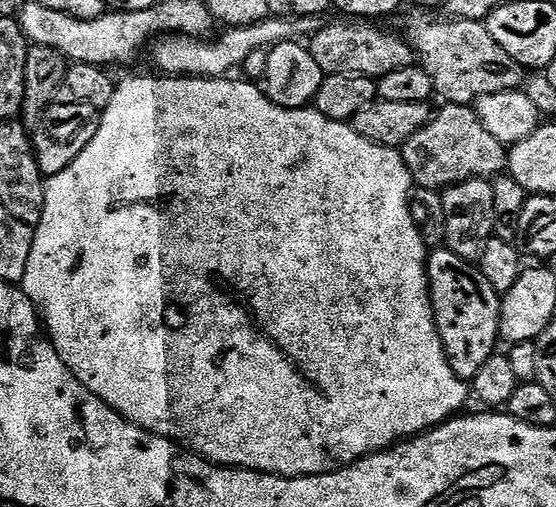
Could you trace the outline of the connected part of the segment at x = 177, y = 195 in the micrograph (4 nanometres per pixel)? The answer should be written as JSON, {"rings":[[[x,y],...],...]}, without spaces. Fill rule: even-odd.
{"rings":[[[153,76],[153,77],[157,77],[157,78],[129,78],[129,79],[127,79],[127,80],[126,80],[126,82],[120,82],[120,81],[118,81],[118,82],[117,82],[117,83],[116,83],[116,85],[114,85],[114,87],[113,87],[113,95],[112,95],[112,96],[111,96],[111,104],[107,104],[107,108],[106,108],[106,109],[105,109],[105,111],[104,111],[104,112],[103,112],[103,116],[102,116],[102,117],[101,117],[101,123],[100,123],[100,124],[99,124],[99,128],[98,128],[98,129],[97,129],[97,131],[96,131],[96,132],[95,132],[95,136],[91,136],[91,144],[87,144],[87,148],[83,148],[83,152],[79,152],[79,156],[75,156],[75,160],[71,160],[71,164],[67,164],[67,168],[63,168],[63,172],[59,172],[59,173],[58,173],[58,174],[51,174],[51,175],[48,175],[48,178],[47,178],[47,181],[46,181],[46,184],[45,184],[45,203],[44,203],[44,204],[43,204],[43,212],[42,212],[42,213],[41,213],[41,219],[40,219],[40,220],[39,220],[39,224],[38,224],[38,225],[37,225],[37,231],[36,231],[36,232],[35,232],[35,240],[34,240],[34,241],[33,241],[33,243],[32,243],[32,244],[31,244],[31,252],[30,252],[30,253],[29,253],[29,255],[28,255],[28,256],[27,256],[27,272],[26,272],[26,273],[25,273],[25,275],[24,275],[24,276],[23,276],[23,280],[22,280],[22,281],[21,281],[21,282],[20,282],[20,284],[19,284],[19,286],[20,286],[20,289],[22,289],[22,290],[24,290],[24,291],[25,291],[25,294],[26,294],[26,295],[27,295],[27,296],[28,296],[28,297],[29,297],[29,298],[30,298],[30,300],[31,300],[31,301],[32,301],[32,302],[33,302],[33,307],[34,307],[34,308],[36,308],[36,309],[37,309],[37,313],[38,313],[38,315],[39,315],[39,317],[40,317],[40,319],[41,319],[41,321],[42,321],[42,323],[43,323],[43,330],[44,330],[44,333],[45,333],[45,334],[46,334],[46,335],[47,335],[47,337],[48,337],[48,339],[49,339],[49,341],[50,341],[50,342],[52,342],[52,344],[53,344],[53,347],[54,347],[54,348],[55,348],[55,352],[59,352],[59,356],[60,356],[60,357],[61,357],[61,359],[62,359],[62,360],[63,360],[63,364],[67,364],[67,368],[68,368],[68,369],[69,369],[69,370],[70,370],[70,371],[71,371],[71,373],[72,373],[72,374],[73,374],[73,375],[74,375],[74,376],[75,376],[75,377],[77,377],[77,379],[78,379],[78,380],[79,380],[79,384],[83,384],[83,388],[87,388],[87,389],[88,389],[88,390],[89,390],[89,391],[90,391],[90,392],[91,392],[91,393],[93,393],[93,394],[94,394],[94,395],[95,395],[95,396],[99,396],[99,400],[103,400],[103,404],[107,404],[107,405],[108,405],[108,406],[110,406],[110,408],[111,408],[111,409],[112,409],[112,410],[117,410],[117,411],[119,411],[119,412],[120,412],[120,414],[122,414],[122,416],[124,416],[124,417],[125,417],[125,419],[127,419],[127,420],[128,420],[128,422],[130,422],[130,423],[131,423],[131,424],[135,424],[135,425],[136,425],[136,426],[138,426],[138,427],[139,427],[139,428],[143,428],[143,429],[144,429],[144,430],[146,430],[146,431],[147,431],[147,432],[151,432],[151,433],[152,433],[152,434],[158,434],[158,435],[159,435],[159,436],[163,436],[163,437],[164,437],[164,438],[170,438],[170,439],[171,439],[171,441],[173,441],[173,442],[176,442],[176,443],[177,443],[177,445],[178,445],[178,446],[180,446],[180,447],[182,447],[182,448],[188,448],[188,449],[189,449],[189,450],[190,450],[190,451],[192,451],[192,453],[194,453],[194,454],[199,454],[199,455],[201,455],[201,457],[203,457],[203,458],[206,458],[206,459],[207,459],[207,461],[208,461],[208,462],[215,462],[215,463],[217,463],[217,465],[218,465],[218,466],[227,466],[227,467],[230,467],[230,468],[236,468],[236,469],[238,469],[238,470],[257,470],[257,471],[258,471],[258,472],[259,472],[259,473],[260,473],[260,474],[277,474],[277,475],[278,475],[278,476],[280,476],[280,478],[306,478],[306,477],[307,477],[307,476],[315,476],[315,475],[316,475],[316,474],[330,474],[330,473],[331,473],[331,472],[335,472],[335,471],[336,471],[336,470],[344,470],[344,469],[345,469],[345,467],[346,467],[346,466],[350,466],[350,464],[351,464],[351,463],[352,463],[352,462],[357,462],[357,461],[358,461],[358,460],[360,460],[360,459],[361,459],[361,458],[366,458],[366,457],[367,457],[367,455],[369,455],[369,454],[377,454],[377,453],[378,453],[378,452],[380,452],[380,450],[387,450],[387,449],[389,449],[389,447],[390,447],[390,446],[395,446],[395,445],[397,445],[397,443],[398,443],[398,441],[399,441],[399,440],[404,440],[404,439],[406,439],[406,438],[412,438],[412,437],[414,437],[414,436],[416,436],[416,435],[419,435],[419,434],[424,434],[424,433],[425,433],[425,431],[426,431],[426,430],[431,430],[431,429],[433,429],[433,427],[434,427],[434,426],[439,426],[439,425],[441,425],[441,423],[443,423],[443,422],[447,422],[447,421],[449,421],[449,419],[450,419],[450,418],[452,418],[452,417],[454,417],[454,416],[457,416],[457,415],[460,415],[460,414],[461,414],[461,413],[462,413],[462,411],[464,411],[464,410],[465,410],[465,409],[466,409],[466,407],[465,407],[465,408],[464,408],[464,406],[465,406],[465,401],[467,401],[467,400],[468,400],[468,401],[470,401],[470,398],[471,398],[471,390],[470,390],[470,387],[469,387],[469,386],[468,386],[468,385],[467,385],[467,382],[466,382],[466,379],[463,379],[463,378],[460,378],[460,377],[459,377],[459,376],[455,376],[455,372],[454,372],[454,371],[453,371],[453,369],[452,369],[452,368],[451,368],[451,364],[450,364],[450,363],[449,363],[449,361],[448,361],[448,360],[447,360],[447,356],[446,356],[446,355],[445,355],[445,353],[444,353],[444,352],[443,352],[443,344],[442,344],[442,343],[441,343],[441,341],[440,341],[440,340],[439,340],[439,332],[438,332],[438,331],[437,331],[437,325],[436,325],[436,324],[435,324],[435,316],[434,316],[434,315],[433,315],[433,301],[432,301],[432,300],[431,300],[431,296],[430,296],[430,295],[429,295],[429,277],[428,277],[428,276],[427,276],[427,261],[426,261],[426,258],[427,258],[427,247],[426,247],[426,245],[425,245],[425,241],[424,241],[424,240],[423,240],[423,239],[422,239],[422,238],[421,238],[421,233],[420,233],[420,232],[419,232],[419,228],[418,228],[418,227],[417,227],[417,218],[416,218],[416,217],[415,217],[415,214],[414,214],[414,213],[406,213],[406,209],[407,209],[407,208],[408,208],[408,207],[409,207],[409,206],[408,206],[408,204],[406,204],[406,203],[404,203],[404,193],[403,193],[403,187],[405,187],[405,186],[413,186],[413,185],[414,185],[414,181],[413,181],[413,177],[412,177],[412,176],[411,176],[411,172],[410,172],[410,171],[409,171],[409,169],[408,169],[408,168],[407,168],[407,164],[406,164],[406,163],[405,163],[405,162],[404,162],[404,161],[403,161],[403,160],[402,160],[402,159],[401,159],[401,150],[400,150],[400,149],[397,149],[397,148],[394,148],[394,147],[391,147],[391,146],[380,146],[380,145],[379,145],[379,144],[375,144],[375,143],[374,143],[374,142],[372,142],[372,141],[371,141],[371,140],[367,140],[367,139],[366,139],[366,138],[364,138],[364,137],[363,137],[363,136],[359,136],[359,132],[355,132],[355,131],[354,131],[354,130],[353,130],[353,128],[352,128],[352,125],[350,125],[350,123],[348,123],[348,122],[336,122],[336,121],[335,121],[335,120],[331,120],[331,119],[330,119],[330,118],[328,118],[328,117],[327,117],[327,116],[323,116],[323,115],[322,115],[322,114],[320,114],[320,112],[319,112],[319,111],[318,111],[318,110],[316,110],[316,108],[306,108],[306,109],[303,109],[303,110],[288,110],[288,109],[287,109],[287,108],[283,108],[283,107],[282,107],[282,106],[280,106],[280,105],[279,105],[279,104],[275,104],[275,103],[274,103],[274,102],[273,102],[273,101],[272,101],[272,100],[271,100],[271,99],[270,99],[270,98],[268,98],[268,97],[267,97],[267,95],[265,95],[265,91],[264,91],[264,89],[262,89],[262,87],[261,87],[261,86],[260,86],[260,85],[258,85],[258,83],[257,83],[257,86],[256,86],[256,84],[255,84],[255,83],[253,83],[253,82],[236,82],[236,80],[235,80],[235,79],[236,79],[236,77],[233,77],[233,76],[226,76],[226,77],[224,77],[224,78],[182,78],[182,77],[180,77],[180,76]]]}

